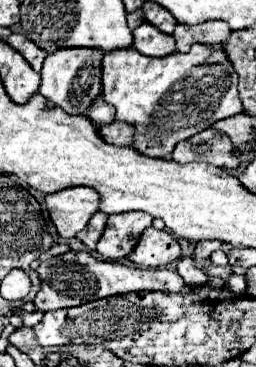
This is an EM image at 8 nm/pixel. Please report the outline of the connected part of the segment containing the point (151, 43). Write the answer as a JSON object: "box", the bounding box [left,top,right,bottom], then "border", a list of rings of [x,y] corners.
{"box":[132,21,176,57],"border":[[[144,21],[142,25],[138,25],[132,31],[132,35],[134,35],[134,49],[138,53],[142,53],[142,55],[148,55],[148,57],[164,57],[164,55],[170,55],[170,53],[176,51],[174,37],[158,31],[148,21]]]}

